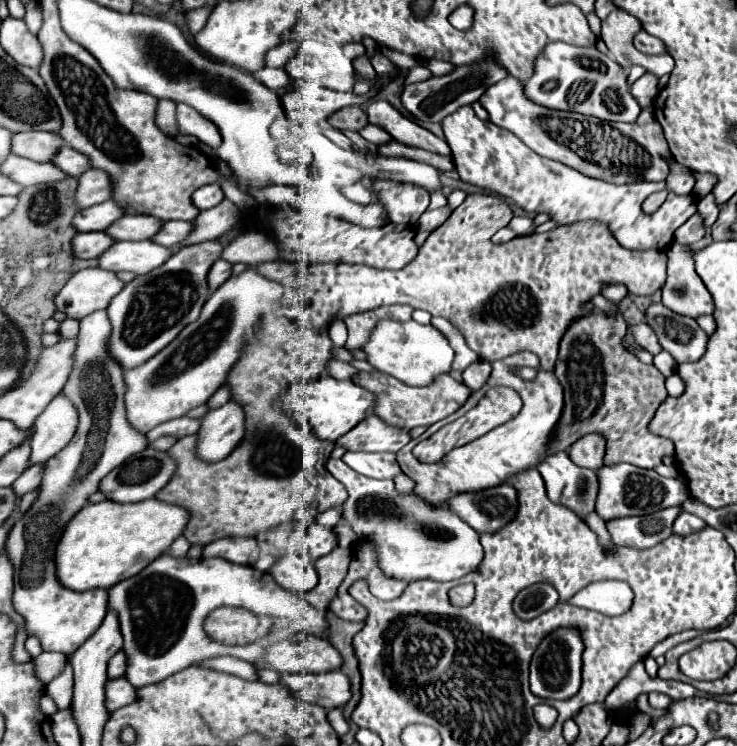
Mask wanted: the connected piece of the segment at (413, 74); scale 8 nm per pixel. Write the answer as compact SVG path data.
M416 66L408 71L406 84L421 82L429 79L432 73L426 66Z

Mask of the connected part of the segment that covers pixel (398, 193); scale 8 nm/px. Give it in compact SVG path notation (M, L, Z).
M377 180L375 190L379 202L385 204L387 216L393 224L413 226L429 206L429 192L415 184L381 184L381 180Z

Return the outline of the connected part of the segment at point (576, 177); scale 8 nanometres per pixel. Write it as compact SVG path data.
M469 104L453 112L453 116L447 116L441 126L445 140L451 146L455 168L463 182L511 198L529 214L549 214L557 226L575 224L581 220L597 220L603 222L625 248L669 250L675 230L693 214L697 214L697 198L693 194L669 194L657 212L645 214L641 204L649 194L663 190L665 182L637 182L617 186L603 180L593 180L561 162L541 158L515 134L491 122L479 120Z

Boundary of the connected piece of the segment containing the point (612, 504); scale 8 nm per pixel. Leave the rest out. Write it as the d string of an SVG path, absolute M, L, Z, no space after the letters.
M615 464L615 466L603 466L597 470L597 478L599 478L599 494L597 494L597 514L603 520L613 520L613 518L623 518L623 516L641 516L637 512L659 512L671 506L681 506L687 498L689 498L689 488L685 488L683 482L675 480L675 478L661 478L651 470L641 470L633 464Z

